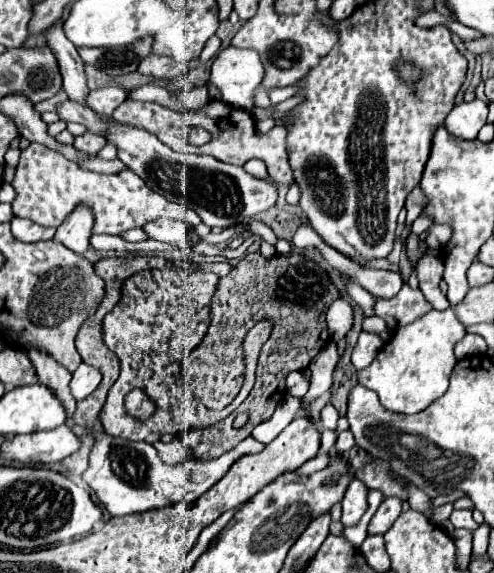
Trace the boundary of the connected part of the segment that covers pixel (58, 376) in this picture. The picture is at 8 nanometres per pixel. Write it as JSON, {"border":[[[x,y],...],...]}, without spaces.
{"border":[[[29,349],[29,351],[25,351],[25,353],[29,355],[29,359],[33,361],[33,365],[35,365],[35,369],[37,369],[39,383],[53,389],[55,397],[59,397],[59,401],[63,401],[63,407],[67,409],[67,419],[73,421],[77,401],[75,401],[75,399],[71,397],[71,393],[69,393],[71,373],[69,373],[65,367],[57,365],[47,353],[41,353],[41,351],[35,351],[35,349]]]}

